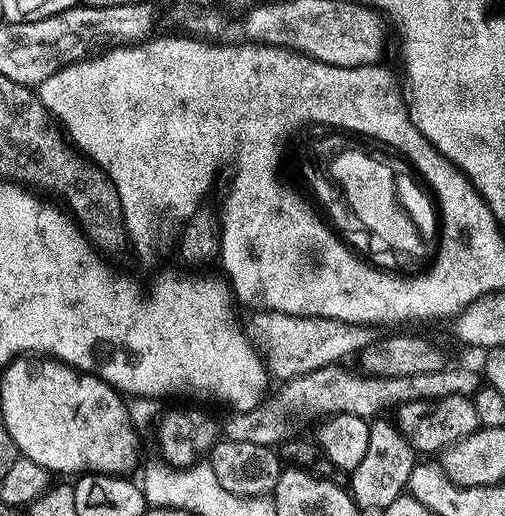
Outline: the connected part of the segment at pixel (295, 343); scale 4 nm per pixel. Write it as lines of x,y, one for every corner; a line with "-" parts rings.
258,309
249,318
249,323
244,323
243,329
249,336
261,359
265,361
265,368
274,379
285,378
292,380
302,378
307,372
315,372
324,366
344,363
344,358
360,355
363,348
367,348
371,341
370,331
364,326
355,326
350,322
339,322
330,318
304,318
291,316
274,310

